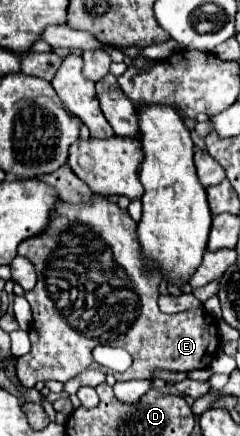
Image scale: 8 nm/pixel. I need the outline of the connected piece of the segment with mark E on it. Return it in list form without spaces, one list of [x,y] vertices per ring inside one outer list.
[[[94,195],[88,205],[72,205],[60,201],[56,207],[50,229],[40,235],[24,241],[18,247],[18,255],[28,257],[38,273],[36,287],[26,293],[34,315],[30,329],[32,351],[18,359],[16,375],[24,387],[34,387],[38,381],[62,381],[80,375],[86,369],[98,367],[92,365],[92,349],[98,345],[124,347],[132,353],[134,363],[126,373],[118,373],[116,381],[128,379],[154,379],[158,369],[188,373],[194,369],[206,369],[216,357],[222,341],[218,337],[218,321],[204,309],[188,309],[176,315],[164,315],[158,309],[158,287],[160,277],[148,277],[140,261],[140,241],[136,241],[136,221],[122,211],[108,197]]]

